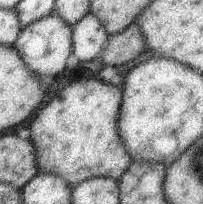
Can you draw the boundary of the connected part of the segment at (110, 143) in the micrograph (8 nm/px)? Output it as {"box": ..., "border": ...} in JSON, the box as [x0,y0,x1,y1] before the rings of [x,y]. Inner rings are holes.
{"box":[29,77,133,188],"border":[[[88,77],[56,92],[29,126],[38,174],[56,175],[71,188],[92,177],[119,181],[133,161],[118,132],[122,91],[121,86]]]}

